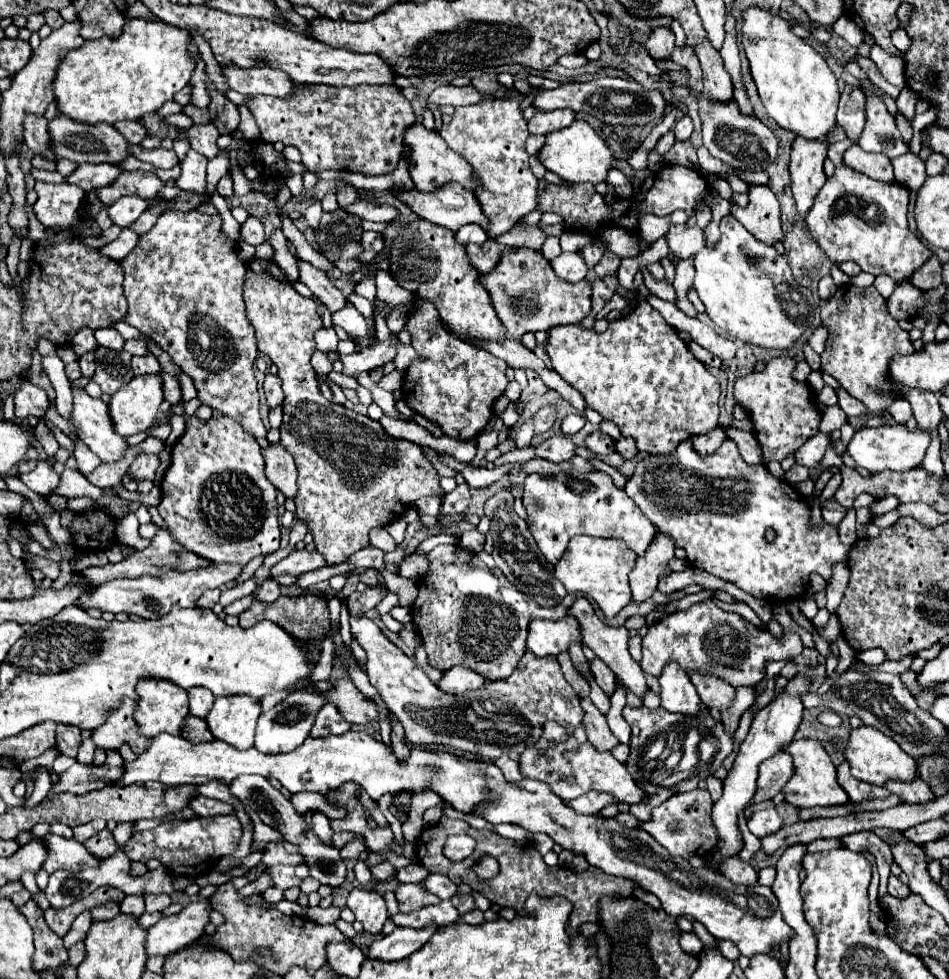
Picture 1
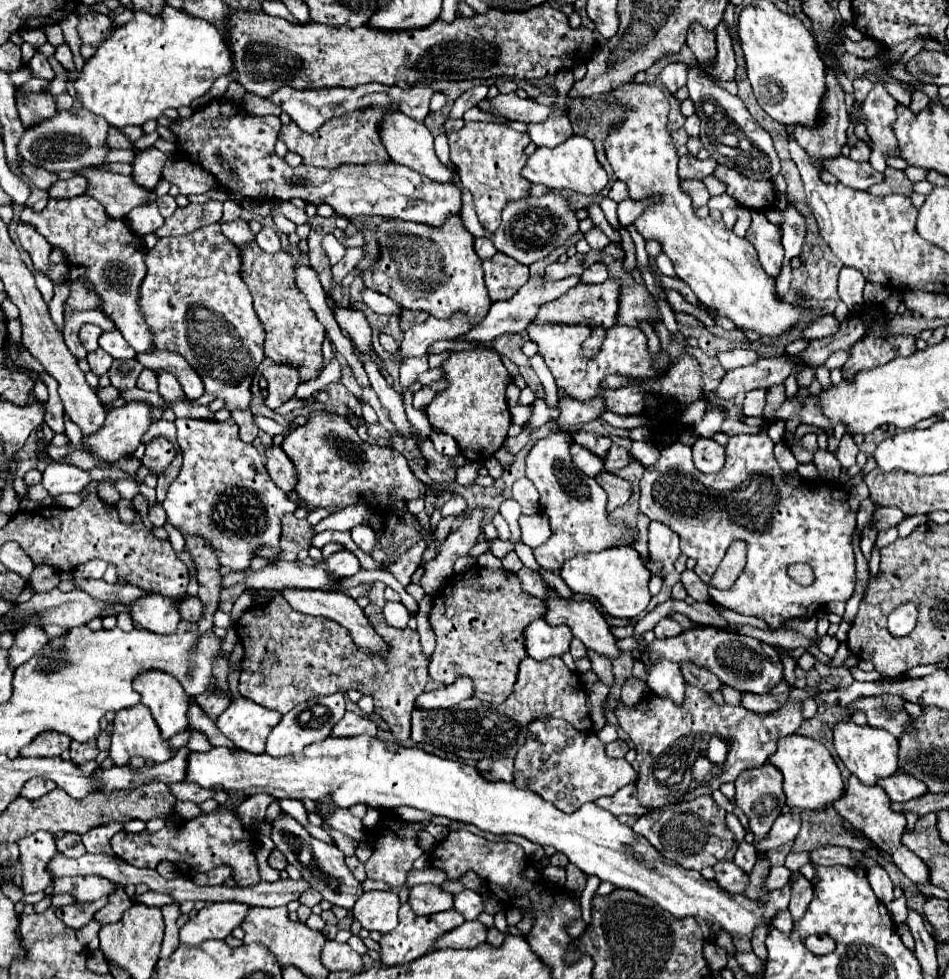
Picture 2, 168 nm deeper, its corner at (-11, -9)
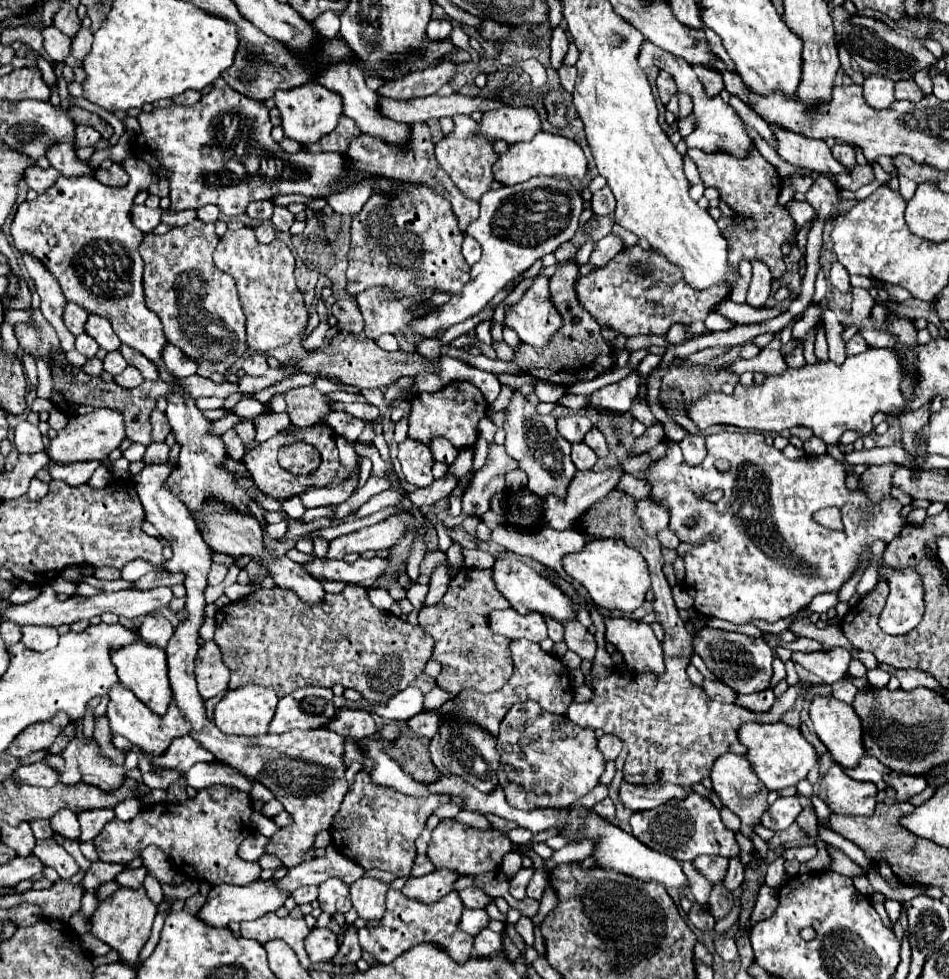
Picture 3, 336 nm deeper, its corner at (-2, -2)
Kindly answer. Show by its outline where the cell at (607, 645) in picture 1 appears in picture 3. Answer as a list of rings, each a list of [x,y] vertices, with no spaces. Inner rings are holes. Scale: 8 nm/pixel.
[[[498,558],[492,568],[494,574],[494,584],[498,586],[498,592],[510,602],[510,606],[518,614],[530,614],[530,612],[540,612],[540,614],[550,614],[554,620],[564,622],[564,620],[576,620],[576,610],[572,600],[558,588],[554,586],[548,578],[526,566],[524,562],[516,558]]]

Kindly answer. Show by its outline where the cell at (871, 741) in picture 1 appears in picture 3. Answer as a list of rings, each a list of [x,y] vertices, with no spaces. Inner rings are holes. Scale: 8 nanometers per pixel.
[[[814,696],[810,704],[810,718],[814,722],[814,730],[818,738],[828,748],[834,762],[838,762],[844,768],[854,768],[860,756],[864,756],[864,744],[862,744],[862,724],[856,712],[852,710],[852,706],[836,700],[834,696]]]

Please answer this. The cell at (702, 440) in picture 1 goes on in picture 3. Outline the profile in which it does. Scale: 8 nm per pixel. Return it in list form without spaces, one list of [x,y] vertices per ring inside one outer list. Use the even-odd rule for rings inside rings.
[[[686,436],[680,442],[680,450],[684,454],[684,460],[692,466],[700,464],[706,458],[706,444],[704,444],[704,436]]]

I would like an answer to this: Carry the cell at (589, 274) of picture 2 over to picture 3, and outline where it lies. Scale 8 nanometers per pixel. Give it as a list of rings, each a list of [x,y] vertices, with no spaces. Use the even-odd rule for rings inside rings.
[[[608,234],[606,238],[596,242],[596,248],[590,256],[590,262],[594,266],[606,266],[618,252],[622,252],[622,248],[624,248],[624,240],[616,234]]]

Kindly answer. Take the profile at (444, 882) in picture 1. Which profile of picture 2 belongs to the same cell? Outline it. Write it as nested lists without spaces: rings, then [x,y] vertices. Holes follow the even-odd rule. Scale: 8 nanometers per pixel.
[[[465,889],[455,895],[455,911],[459,911],[465,921],[475,921],[477,915],[483,911],[483,901],[477,891]]]

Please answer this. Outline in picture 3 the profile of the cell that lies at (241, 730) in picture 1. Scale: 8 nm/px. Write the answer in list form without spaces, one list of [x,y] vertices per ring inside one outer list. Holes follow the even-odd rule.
[[[250,682],[222,696],[214,710],[214,722],[224,734],[266,734],[274,718],[276,702],[278,696],[274,690]]]

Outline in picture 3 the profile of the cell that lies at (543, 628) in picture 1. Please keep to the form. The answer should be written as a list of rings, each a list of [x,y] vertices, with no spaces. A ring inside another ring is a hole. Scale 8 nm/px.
[[[494,610],[490,614],[490,628],[496,634],[508,636],[510,640],[526,638],[532,642],[542,642],[546,634],[546,622],[542,614],[518,614],[516,610]]]

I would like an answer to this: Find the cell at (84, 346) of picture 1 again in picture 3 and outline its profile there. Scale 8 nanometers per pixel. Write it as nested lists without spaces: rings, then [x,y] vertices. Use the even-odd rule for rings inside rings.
[[[66,302],[66,308],[64,308],[64,324],[66,328],[78,336],[84,332],[84,324],[88,320],[88,314],[86,310],[82,310],[80,306],[74,306],[74,302]]]

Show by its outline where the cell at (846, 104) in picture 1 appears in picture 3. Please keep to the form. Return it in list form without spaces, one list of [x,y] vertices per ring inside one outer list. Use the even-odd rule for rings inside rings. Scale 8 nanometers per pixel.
[[[836,144],[832,148],[832,154],[838,162],[842,162],[842,166],[846,166],[848,170],[852,170],[856,166],[856,154],[854,154],[854,148],[848,146],[848,144]]]

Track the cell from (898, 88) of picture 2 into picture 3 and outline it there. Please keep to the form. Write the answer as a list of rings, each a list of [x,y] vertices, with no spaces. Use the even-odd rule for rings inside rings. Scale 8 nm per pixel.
[[[908,78],[902,82],[896,82],[896,100],[910,100],[910,102],[920,102],[924,98],[920,86]]]

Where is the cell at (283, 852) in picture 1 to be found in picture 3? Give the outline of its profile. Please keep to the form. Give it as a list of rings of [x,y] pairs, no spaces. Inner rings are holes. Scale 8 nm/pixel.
[[[250,834],[242,846],[238,846],[238,856],[242,860],[248,860],[248,862],[256,862],[262,854],[264,854],[264,848],[268,844],[268,838],[264,838],[262,834]]]

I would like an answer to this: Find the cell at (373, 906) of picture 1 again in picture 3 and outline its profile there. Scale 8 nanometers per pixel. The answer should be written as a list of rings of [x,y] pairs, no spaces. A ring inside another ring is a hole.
[[[360,878],[350,886],[350,898],[360,918],[380,920],[384,916],[384,900],[390,884],[376,878]]]

